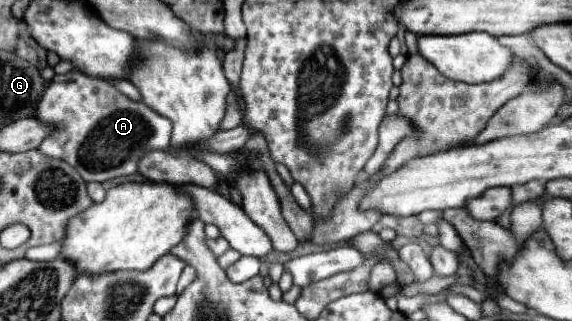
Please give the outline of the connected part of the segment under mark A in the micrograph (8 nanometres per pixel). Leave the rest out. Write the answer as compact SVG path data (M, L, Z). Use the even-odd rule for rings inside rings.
M78 70L54 76L38 102L36 116L58 126L58 130L42 142L40 152L70 162L84 182L106 182L130 176L136 172L140 156L170 146L170 120L156 114L146 104L126 98L112 84L90 78Z

